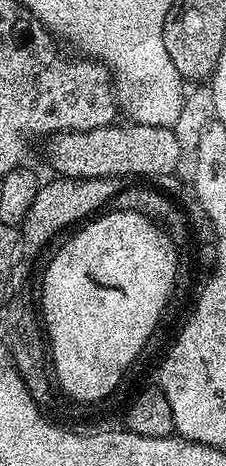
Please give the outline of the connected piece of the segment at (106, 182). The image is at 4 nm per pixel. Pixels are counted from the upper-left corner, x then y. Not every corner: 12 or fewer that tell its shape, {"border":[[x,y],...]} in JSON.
{"border":[[118,178],[45,181],[22,223],[25,247],[103,211]]}

